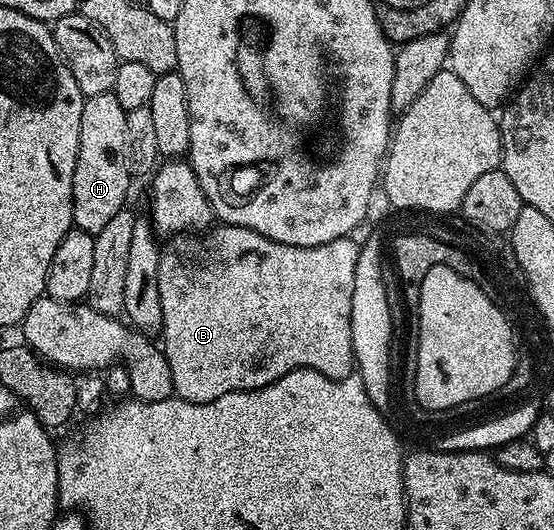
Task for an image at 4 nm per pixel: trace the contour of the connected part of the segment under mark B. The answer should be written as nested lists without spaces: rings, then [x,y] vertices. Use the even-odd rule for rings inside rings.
[[[219,223],[205,234],[175,236],[169,244],[170,249],[167,247],[160,258],[160,306],[162,307],[160,347],[165,352],[168,366],[172,370],[174,396],[177,399],[204,406],[213,400],[222,399],[222,396],[229,392],[253,392],[269,384],[276,384],[279,378],[291,375],[297,368],[311,368],[316,370],[319,376],[327,376],[336,382],[345,381],[349,377],[346,375],[349,372],[351,375],[355,371],[350,311],[352,310],[352,286],[356,282],[359,245],[354,244],[349,236],[336,238],[324,246],[305,248],[272,242],[264,238],[264,234],[256,234],[256,230],[251,228]]]

